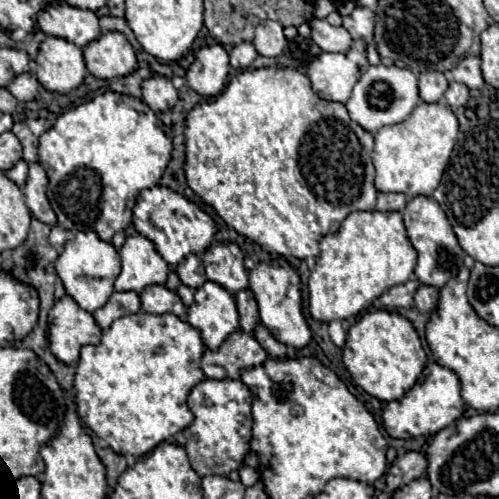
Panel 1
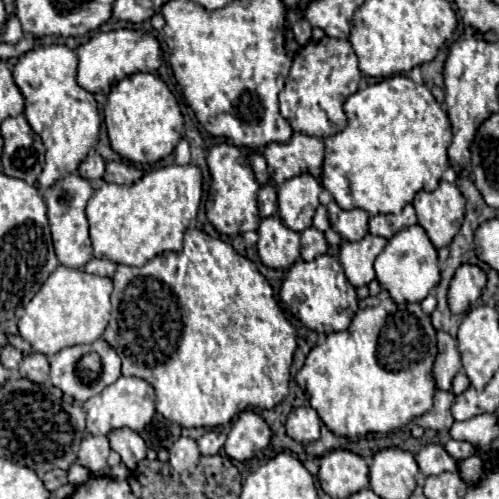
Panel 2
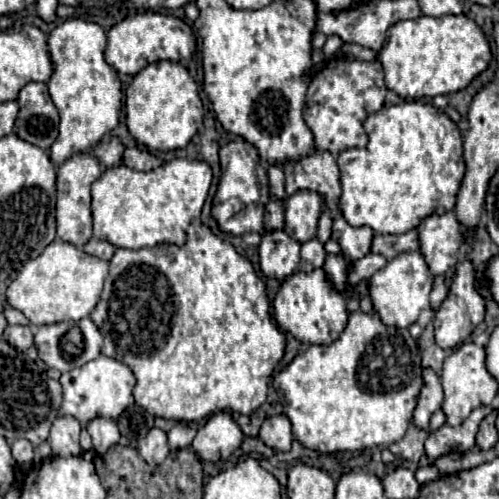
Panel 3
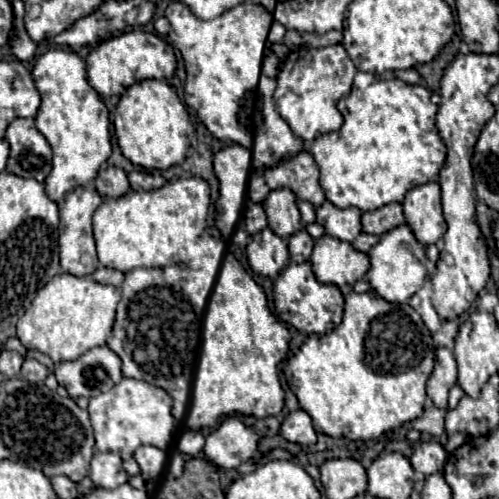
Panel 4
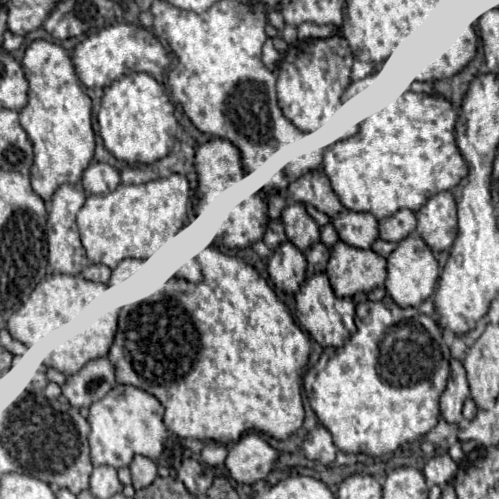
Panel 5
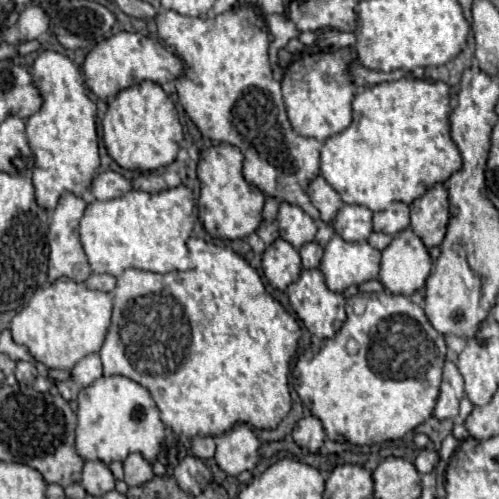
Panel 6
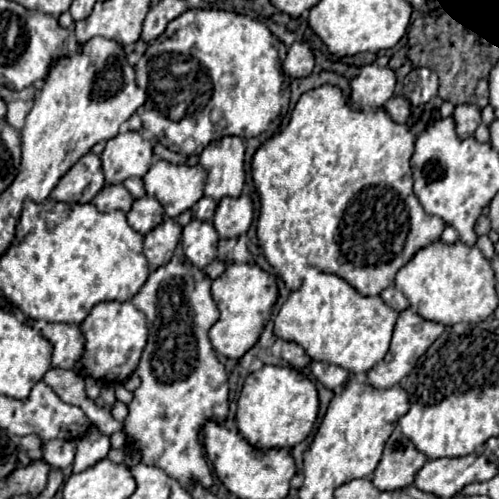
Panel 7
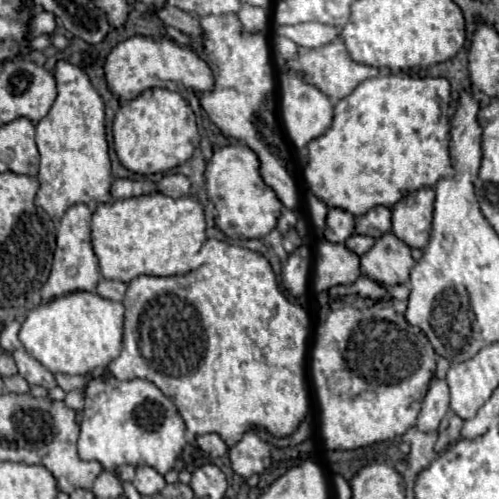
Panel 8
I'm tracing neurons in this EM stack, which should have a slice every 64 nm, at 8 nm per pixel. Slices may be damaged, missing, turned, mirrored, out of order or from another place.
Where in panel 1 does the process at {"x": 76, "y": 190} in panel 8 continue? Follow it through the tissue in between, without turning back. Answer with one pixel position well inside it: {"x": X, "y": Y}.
{"x": 490, "y": 374}

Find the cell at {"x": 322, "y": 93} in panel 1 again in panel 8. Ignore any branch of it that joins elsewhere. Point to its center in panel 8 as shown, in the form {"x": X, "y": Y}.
{"x": 127, "y": 422}

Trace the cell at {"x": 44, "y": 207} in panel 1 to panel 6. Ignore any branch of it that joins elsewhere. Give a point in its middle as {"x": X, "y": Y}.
{"x": 452, "y": 390}

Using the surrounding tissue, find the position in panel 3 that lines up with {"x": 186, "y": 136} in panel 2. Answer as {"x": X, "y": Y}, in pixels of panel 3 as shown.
{"x": 204, "y": 128}

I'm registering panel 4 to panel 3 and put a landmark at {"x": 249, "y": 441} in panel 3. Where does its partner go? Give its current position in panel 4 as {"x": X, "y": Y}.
{"x": 270, "y": 438}

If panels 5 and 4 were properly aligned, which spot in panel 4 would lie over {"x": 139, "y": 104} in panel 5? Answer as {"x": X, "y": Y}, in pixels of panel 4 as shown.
{"x": 154, "y": 111}

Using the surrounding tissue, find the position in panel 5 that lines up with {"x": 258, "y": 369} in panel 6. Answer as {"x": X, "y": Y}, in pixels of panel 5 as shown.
{"x": 268, "y": 381}

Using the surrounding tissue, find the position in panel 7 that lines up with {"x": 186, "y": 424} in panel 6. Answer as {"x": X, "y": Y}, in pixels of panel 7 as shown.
{"x": 397, "y": 136}

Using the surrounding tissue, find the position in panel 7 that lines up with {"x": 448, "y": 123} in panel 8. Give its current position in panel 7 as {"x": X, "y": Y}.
{"x": 4, "y": 244}

